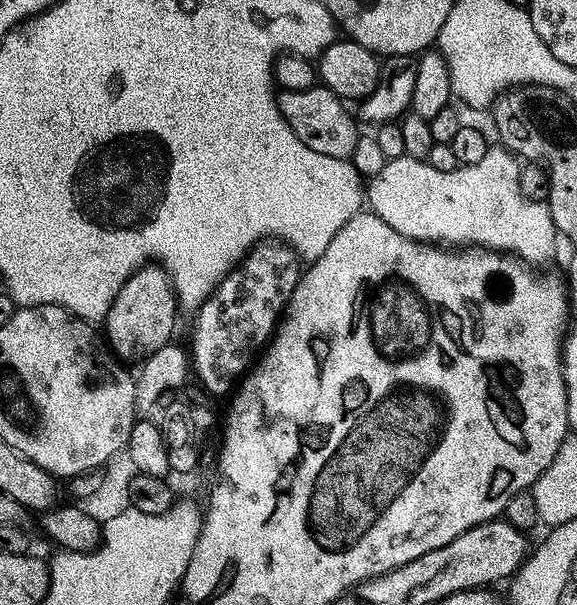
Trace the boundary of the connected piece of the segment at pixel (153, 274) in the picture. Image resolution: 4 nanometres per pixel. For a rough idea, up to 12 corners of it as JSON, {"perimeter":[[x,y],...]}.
{"perimeter":[[149,264],[124,281],[102,330],[117,358],[173,341],[176,291]]}

